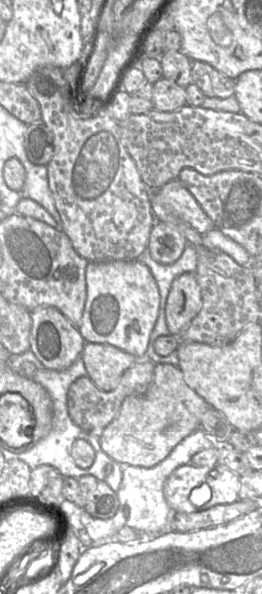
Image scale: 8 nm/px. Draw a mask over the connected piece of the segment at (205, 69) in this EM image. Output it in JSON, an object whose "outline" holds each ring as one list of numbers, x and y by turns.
{"outline":[[193,61,191,74,192,82,206,97,229,98,235,94,236,81,206,62]]}

